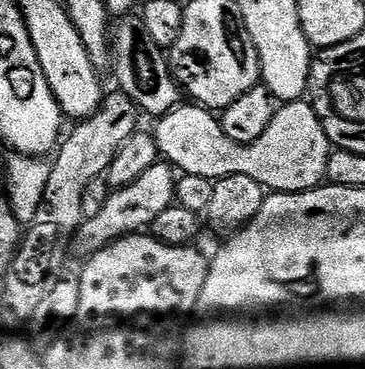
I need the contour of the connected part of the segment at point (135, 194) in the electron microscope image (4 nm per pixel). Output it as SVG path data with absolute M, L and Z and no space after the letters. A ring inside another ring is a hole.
M159 160L152 164L152 168L148 168L148 172L143 172L138 179L132 180L132 184L119 190L111 189L108 204L104 204L104 209L97 216L85 219L74 233L73 257L75 254L79 260L91 258L96 252L114 242L119 242L120 239L145 231L154 223L156 216L164 212L164 208L175 205L178 179L179 175L174 166L165 160Z

